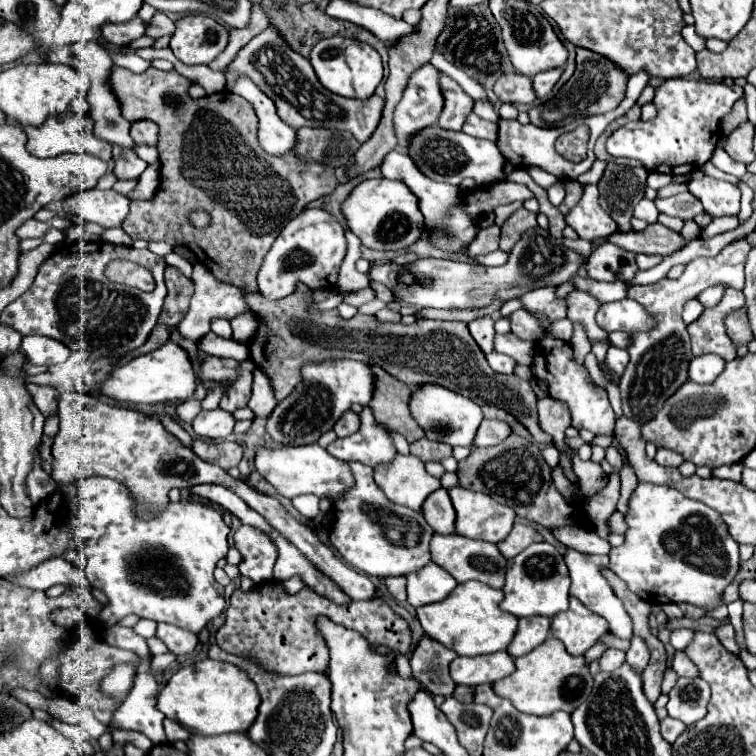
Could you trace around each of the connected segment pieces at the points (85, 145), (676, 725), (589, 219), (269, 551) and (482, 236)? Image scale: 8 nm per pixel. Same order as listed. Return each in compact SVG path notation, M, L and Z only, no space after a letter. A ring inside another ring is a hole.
M68 114L62 118L48 118L48 122L40 128L26 128L22 126L28 134L28 152L34 156L56 156L62 152L88 152L104 162L108 162L112 158L112 146L108 146L108 142L100 142L100 138L94 136L92 130L92 118L88 116L76 116L76 114Z
M666 716L664 720L660 720L660 728L662 728L662 738L664 738L666 742L670 742L670 744L686 730L684 722L674 720L674 718L670 718L670 716Z
M596 185L584 186L582 200L566 216L566 224L572 226L582 240L594 240L610 236L618 230L616 222L600 208L599 190Z
M240 526L234 532L234 546L242 554L238 570L242 576L254 580L256 584L272 580L272 568L276 562L276 546L254 526Z
M496 224L488 228L480 228L478 236L468 248L468 256L478 256L478 254L488 254L498 250L498 240L500 240L500 228Z

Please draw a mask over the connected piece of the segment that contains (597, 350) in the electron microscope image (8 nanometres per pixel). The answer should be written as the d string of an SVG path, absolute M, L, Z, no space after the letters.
M594 342L592 344L591 351L594 353L598 360L598 365L602 369L604 373L610 373L610 371L604 365L605 356L607 353L607 349L609 348L610 344L606 344L606 342Z

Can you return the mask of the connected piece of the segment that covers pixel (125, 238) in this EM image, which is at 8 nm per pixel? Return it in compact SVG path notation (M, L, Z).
M112 228L112 230L106 230L102 234L102 240L106 242L112 242L112 244L126 244L126 246L132 246L132 238L122 230L122 228Z

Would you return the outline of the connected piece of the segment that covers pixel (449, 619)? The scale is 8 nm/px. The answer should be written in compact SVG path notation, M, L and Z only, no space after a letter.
M482 582L458 584L456 590L442 602L420 606L418 620L430 638L436 638L458 656L480 656L506 650L516 634L518 618L500 610L504 598L502 590L490 588Z

